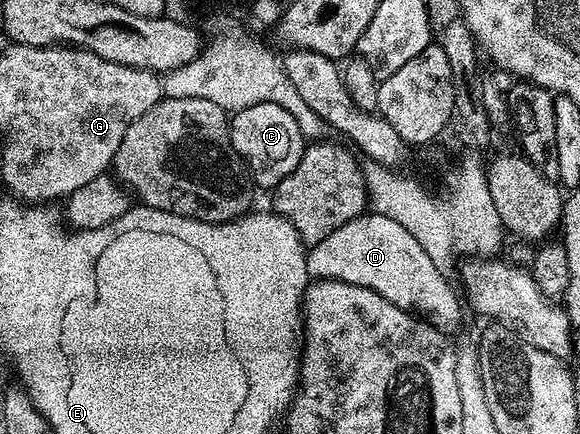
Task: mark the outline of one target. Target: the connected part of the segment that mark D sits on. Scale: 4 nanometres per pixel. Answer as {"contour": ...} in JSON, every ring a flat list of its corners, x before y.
{"contour":[[372,213,355,216,310,246,306,250,305,260,310,280,334,279,371,289,379,293,379,297,387,297,391,305,418,319,430,321,445,333,461,323,461,309,445,280,446,272,437,268,424,252,423,245,419,245,419,241,415,241,415,237,411,237,403,225,391,221,391,217]]}

